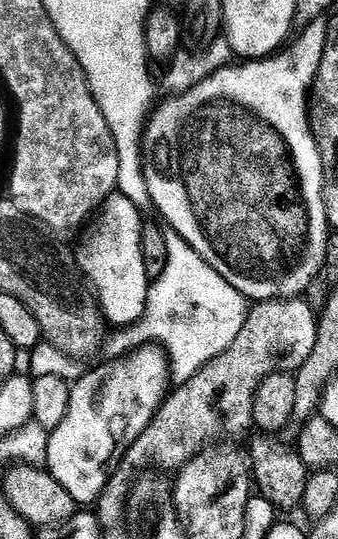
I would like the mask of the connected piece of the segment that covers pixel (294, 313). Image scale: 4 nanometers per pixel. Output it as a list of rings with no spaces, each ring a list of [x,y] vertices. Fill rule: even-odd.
[[[302,298],[261,301],[249,309],[245,315],[242,330],[239,331],[237,338],[234,338],[233,345],[224,353],[218,354],[204,368],[200,368],[188,381],[181,383],[176,388],[177,392],[176,389],[169,391],[168,395],[164,397],[164,402],[154,414],[150,426],[146,426],[146,430],[138,438],[138,442],[134,442],[134,446],[130,446],[130,450],[124,455],[124,461],[112,473],[112,477],[116,480],[116,492],[120,492],[120,484],[130,484],[130,477],[139,477],[145,470],[164,470],[160,468],[179,470],[183,468],[188,461],[201,455],[209,447],[207,444],[211,440],[219,438],[220,431],[224,428],[224,420],[228,420],[228,428],[236,436],[242,435],[247,428],[253,427],[254,394],[260,383],[266,378],[270,378],[275,372],[297,373],[306,362],[306,358],[313,353],[318,322],[315,310],[313,312],[305,302],[306,300]]]

